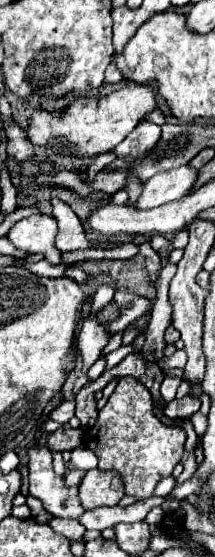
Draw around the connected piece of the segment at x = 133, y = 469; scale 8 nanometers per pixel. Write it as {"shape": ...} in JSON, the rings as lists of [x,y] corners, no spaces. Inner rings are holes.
{"shape":[[[133,376],[119,380],[105,408],[99,410],[95,426],[85,430],[85,446],[99,458],[99,468],[117,470],[125,494],[137,500],[151,498],[159,480],[173,472],[175,464],[183,458],[183,444],[185,430],[169,428],[155,416],[151,392]]]}

